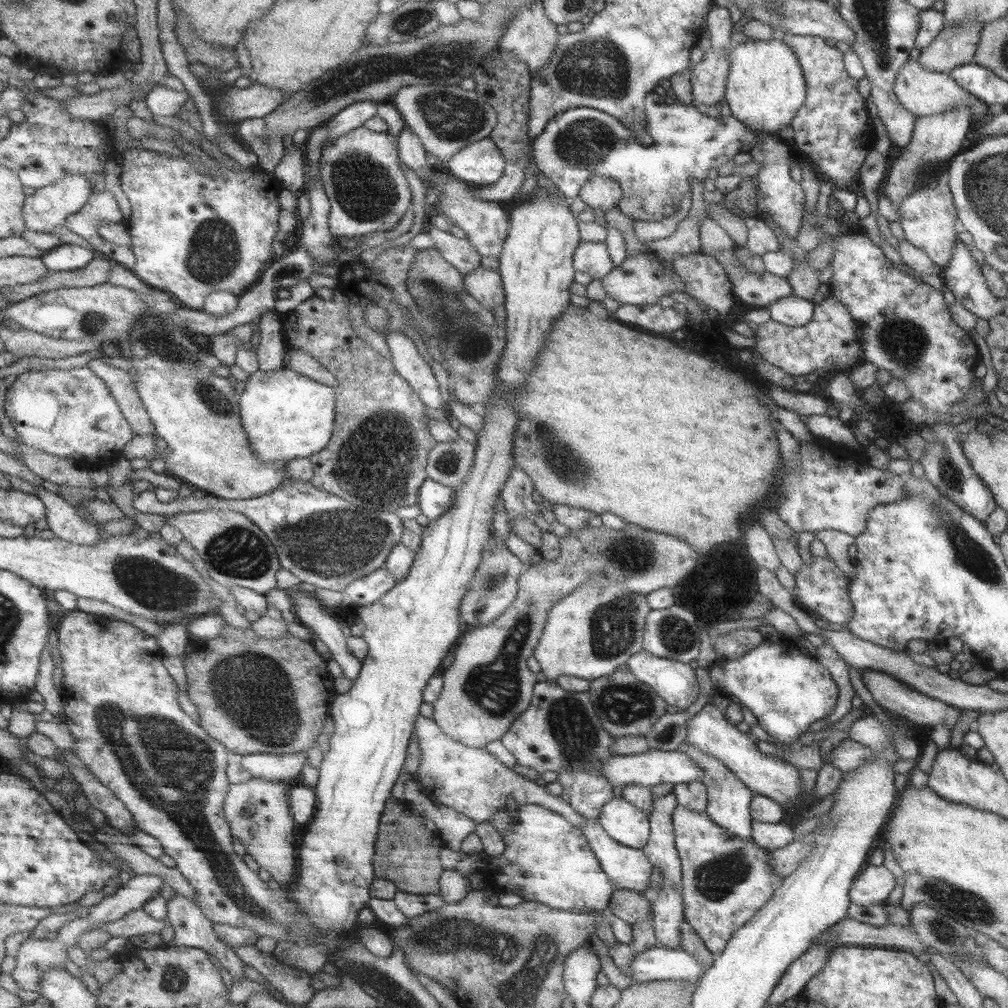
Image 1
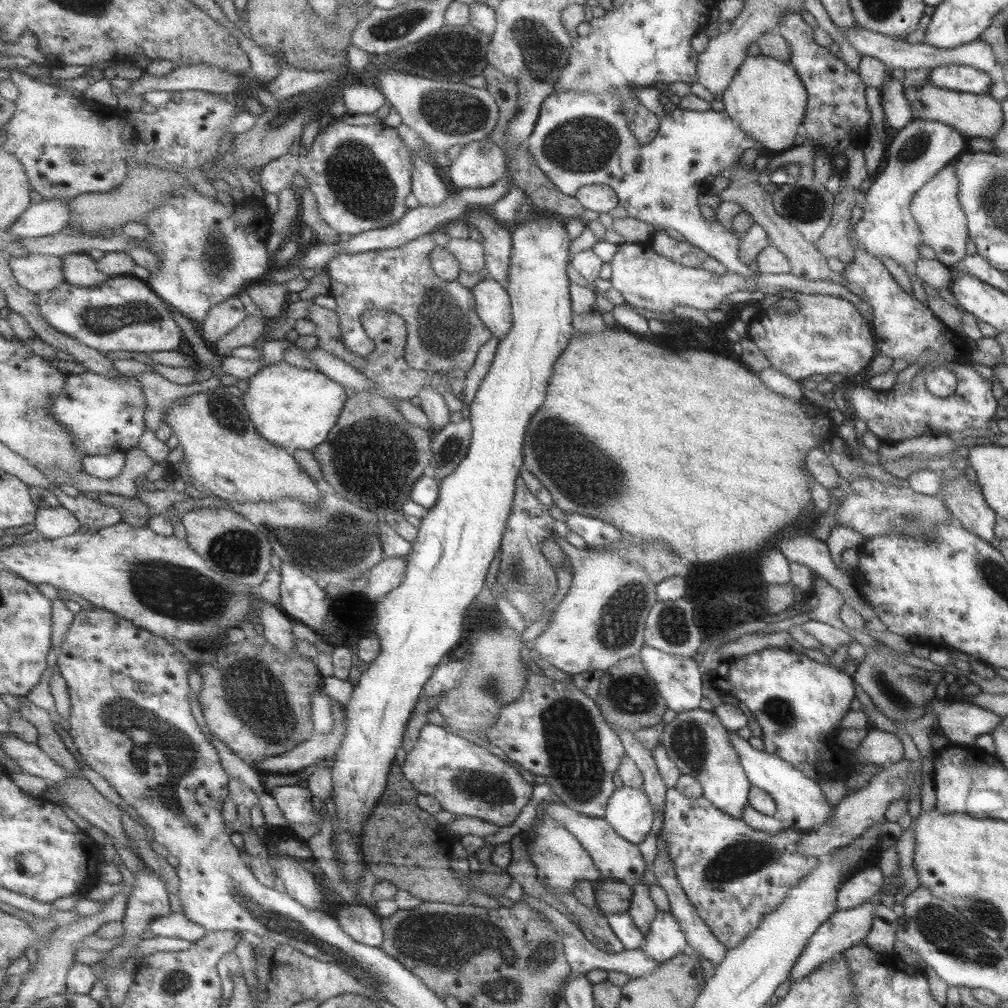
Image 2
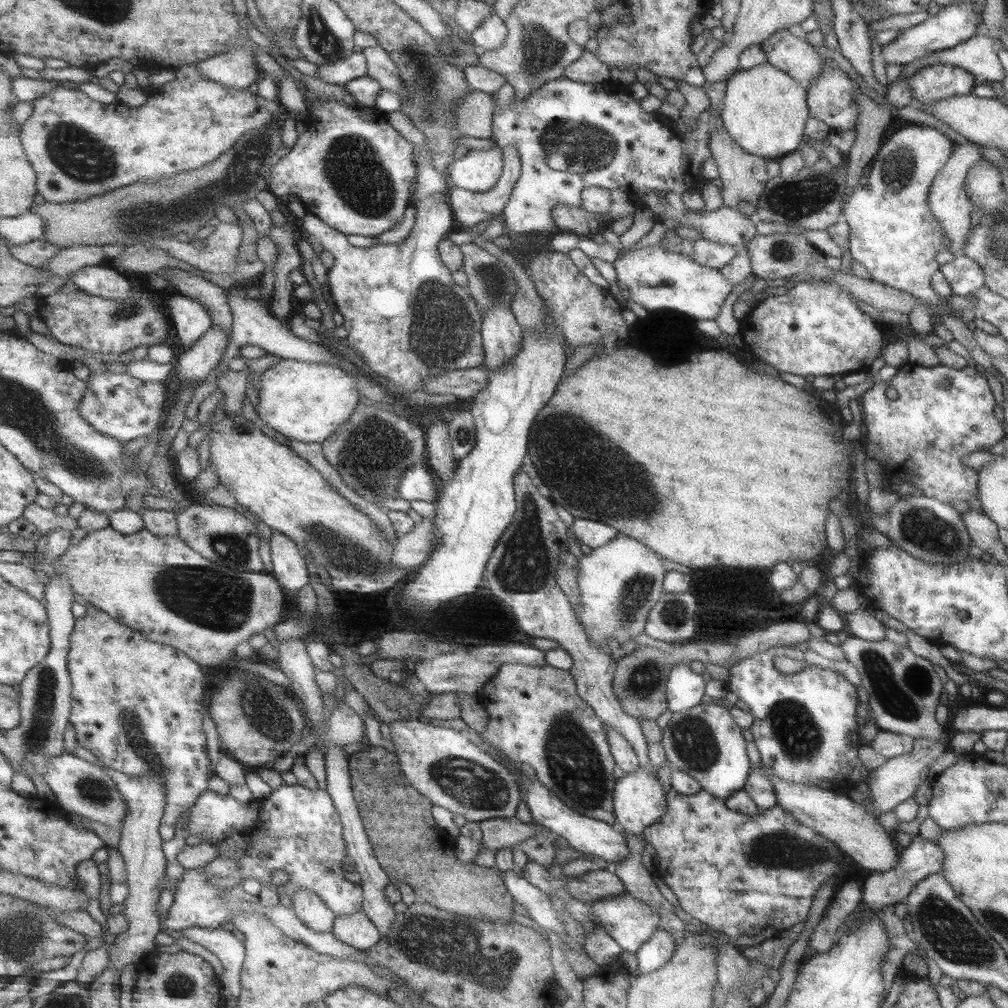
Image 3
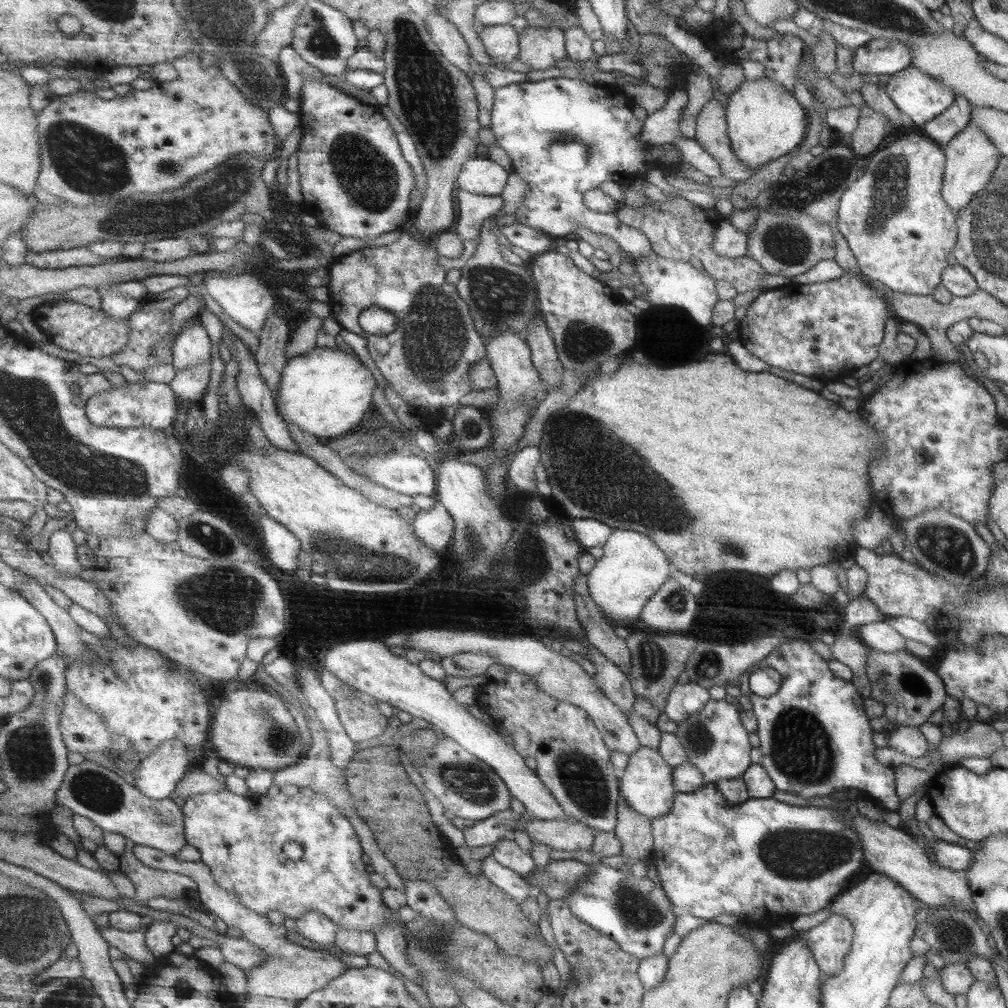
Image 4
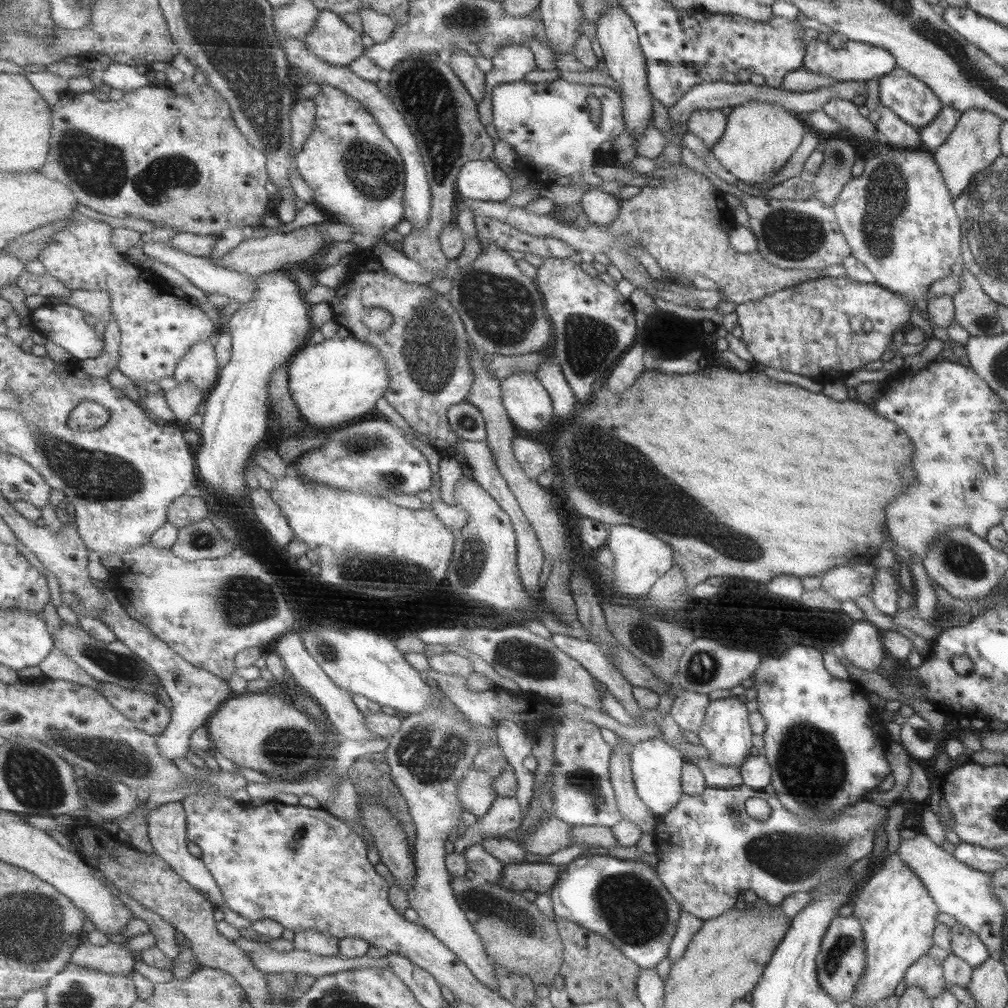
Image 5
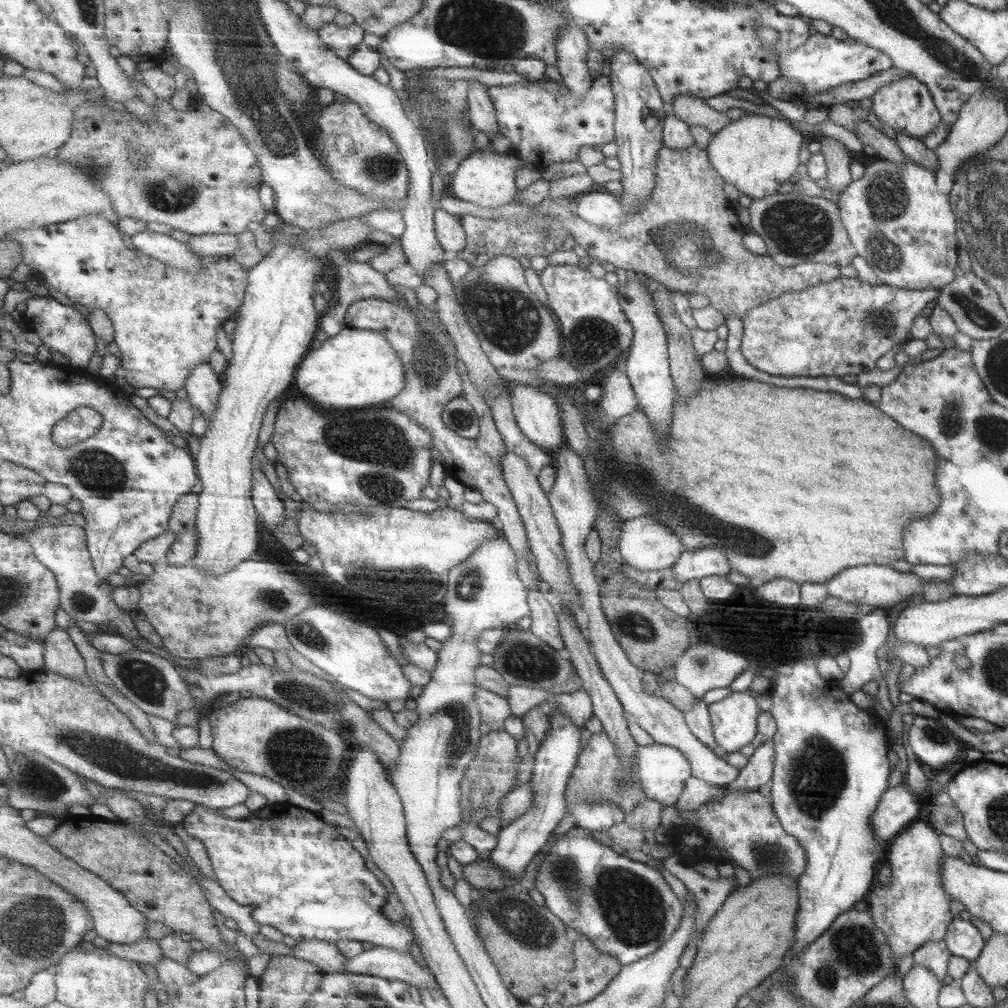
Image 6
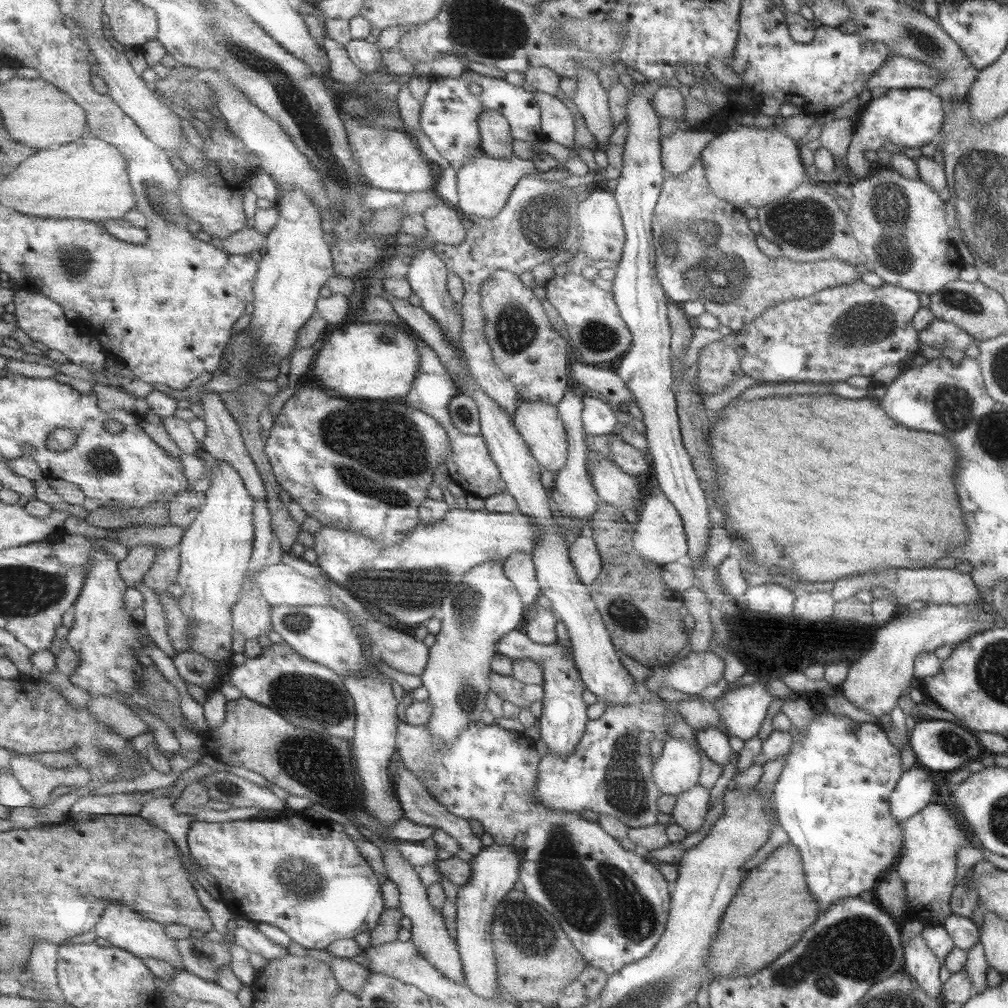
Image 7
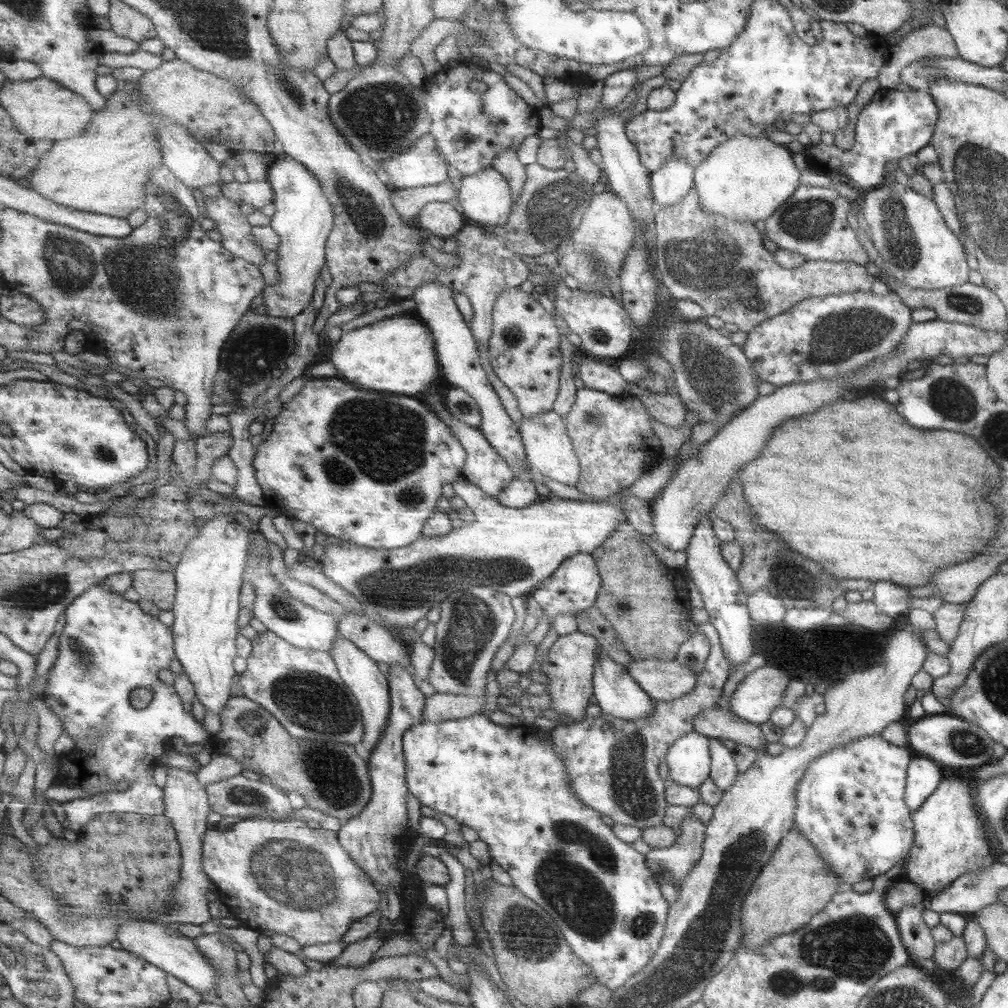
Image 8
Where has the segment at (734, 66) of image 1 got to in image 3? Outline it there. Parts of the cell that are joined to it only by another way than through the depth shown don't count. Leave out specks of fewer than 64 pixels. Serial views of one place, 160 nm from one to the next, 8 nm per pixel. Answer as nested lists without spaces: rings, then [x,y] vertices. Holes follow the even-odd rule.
[[[768,62],[747,70],[739,68],[735,74],[729,76],[720,105],[718,116],[722,120],[722,128],[742,150],[753,156],[761,156],[768,160],[775,156],[783,157],[787,153],[799,150],[805,141],[803,126],[805,120],[810,117],[806,104],[806,90],[799,86],[793,77]]]

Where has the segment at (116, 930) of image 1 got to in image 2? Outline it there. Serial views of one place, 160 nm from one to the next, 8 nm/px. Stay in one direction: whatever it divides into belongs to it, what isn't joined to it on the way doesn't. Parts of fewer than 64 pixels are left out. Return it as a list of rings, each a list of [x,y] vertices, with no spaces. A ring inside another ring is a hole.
[[[172,913],[165,917],[155,919],[149,925],[149,934],[152,936],[165,936],[183,938],[195,944],[209,935],[203,926],[188,920],[183,913]]]

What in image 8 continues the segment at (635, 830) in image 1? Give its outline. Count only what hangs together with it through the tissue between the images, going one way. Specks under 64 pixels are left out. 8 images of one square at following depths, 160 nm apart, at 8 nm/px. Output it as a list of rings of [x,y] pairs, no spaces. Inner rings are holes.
[[[694,730],[680,736],[664,757],[669,779],[675,784],[698,787],[710,776],[710,738]]]

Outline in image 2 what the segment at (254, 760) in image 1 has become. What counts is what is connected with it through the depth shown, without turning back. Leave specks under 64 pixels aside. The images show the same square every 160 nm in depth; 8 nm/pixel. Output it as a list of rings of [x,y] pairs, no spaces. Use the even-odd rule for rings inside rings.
[[[338,700],[332,701],[333,714],[335,716],[335,726],[328,733],[315,733],[313,737],[281,754],[272,756],[267,760],[262,760],[257,765],[263,775],[266,774],[298,774],[305,770],[307,766],[313,766],[320,759],[327,756],[335,756],[338,748],[341,748],[346,735],[345,729],[345,706]]]

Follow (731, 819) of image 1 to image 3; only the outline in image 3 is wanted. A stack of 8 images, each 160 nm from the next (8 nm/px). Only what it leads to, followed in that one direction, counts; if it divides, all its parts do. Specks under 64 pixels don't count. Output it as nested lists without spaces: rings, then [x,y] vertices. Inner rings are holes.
[[[699,703],[691,708],[673,712],[660,740],[666,760],[671,762],[672,769],[687,772],[697,780],[701,790],[723,800],[743,788],[752,769],[745,751],[742,729],[729,715],[729,711],[722,705],[714,703]]]

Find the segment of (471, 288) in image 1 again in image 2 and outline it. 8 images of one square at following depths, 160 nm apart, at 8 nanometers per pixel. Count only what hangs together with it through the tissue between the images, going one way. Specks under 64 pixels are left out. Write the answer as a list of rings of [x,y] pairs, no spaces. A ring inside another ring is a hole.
[[[486,277],[473,287],[478,302],[478,315],[490,329],[492,338],[501,340],[510,332],[512,327],[512,308],[510,298],[501,284]]]

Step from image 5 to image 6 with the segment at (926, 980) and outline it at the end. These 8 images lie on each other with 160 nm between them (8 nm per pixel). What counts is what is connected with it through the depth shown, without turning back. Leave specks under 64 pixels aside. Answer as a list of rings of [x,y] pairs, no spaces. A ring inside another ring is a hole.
[[[944,940],[925,942],[911,954],[913,966],[923,966],[941,982],[946,976],[947,962],[950,956]]]

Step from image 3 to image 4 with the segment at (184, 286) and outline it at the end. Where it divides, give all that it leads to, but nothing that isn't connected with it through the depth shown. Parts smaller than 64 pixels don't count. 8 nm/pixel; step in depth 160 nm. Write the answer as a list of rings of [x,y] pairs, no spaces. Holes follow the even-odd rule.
[[[223,323],[223,330],[225,330],[223,340],[229,346],[233,362],[238,364],[240,368],[240,374],[238,377],[238,390],[240,391],[240,396],[244,400],[244,404],[250,408],[255,419],[259,422],[259,428],[264,432],[272,446],[285,451],[301,453],[299,443],[291,437],[291,430],[287,428],[286,420],[281,416],[278,410],[277,401],[275,400],[273,391],[269,388],[267,382],[265,382],[258,361],[255,356],[252,355],[253,351],[249,349],[247,344],[245,344],[237,334],[234,334],[234,327],[229,327],[227,323]]]

